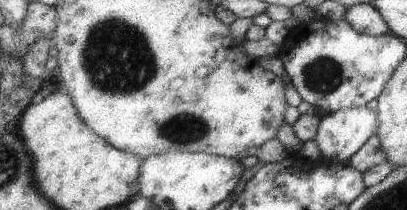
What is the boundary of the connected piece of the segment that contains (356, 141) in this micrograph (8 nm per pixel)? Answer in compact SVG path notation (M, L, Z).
M371 105L350 107L329 113L323 118L316 138L322 150L322 158L336 162L351 161L353 156L359 153L374 135L378 134L380 125L378 109L373 110Z

